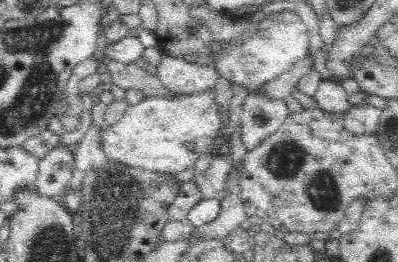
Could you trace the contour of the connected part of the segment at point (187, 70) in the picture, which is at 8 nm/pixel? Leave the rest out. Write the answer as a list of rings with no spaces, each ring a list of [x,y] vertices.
[[[161,54],[156,76],[171,94],[192,94],[196,90],[214,89],[217,69],[214,66],[198,66],[170,54]]]

